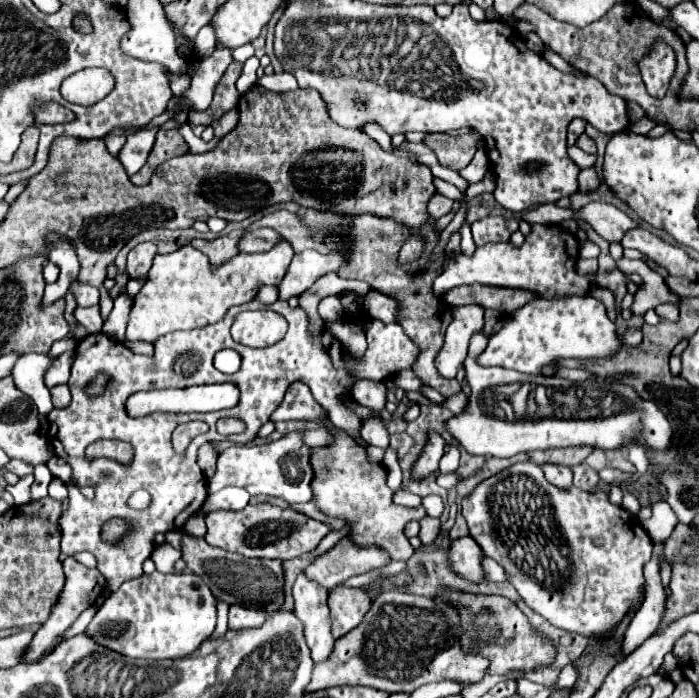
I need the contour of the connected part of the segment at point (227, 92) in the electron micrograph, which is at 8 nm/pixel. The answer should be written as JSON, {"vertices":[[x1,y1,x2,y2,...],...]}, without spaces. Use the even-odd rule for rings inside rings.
{"vertices":[[232,62,226,68,224,76,220,78,220,82,214,88,212,104,206,110,192,112,190,114,190,124,212,124,214,120,218,120,222,114,226,114,228,110,232,110,238,104,240,94,238,94,234,84,236,84,240,72,242,72,242,64,238,64,238,62]]}

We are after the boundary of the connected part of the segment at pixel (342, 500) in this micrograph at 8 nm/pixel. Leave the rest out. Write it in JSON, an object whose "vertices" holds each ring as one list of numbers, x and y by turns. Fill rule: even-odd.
{"vertices":[[332,432,336,442,328,448,312,448,312,468,314,468,314,502,328,516,338,516,342,520,356,522,350,538,360,546,380,546,390,552,392,560,408,560,414,554,412,544,404,536,404,526,410,520,420,520,426,516,424,508,394,506,394,492,386,486,386,468,382,464,370,464,366,460,366,450,360,448,346,432]]}

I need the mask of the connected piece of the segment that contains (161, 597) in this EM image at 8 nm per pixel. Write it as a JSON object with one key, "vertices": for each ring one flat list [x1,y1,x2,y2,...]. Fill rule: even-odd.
{"vertices":[[142,574,112,592,86,632,96,644,128,658,176,660,194,652,216,628,216,598,196,574]]}

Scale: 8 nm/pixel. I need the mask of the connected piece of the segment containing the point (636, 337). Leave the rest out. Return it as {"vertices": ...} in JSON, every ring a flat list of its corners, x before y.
{"vertices":[[626,328,624,336,620,336,620,342,624,346,638,346,642,342,642,332,638,328]]}

